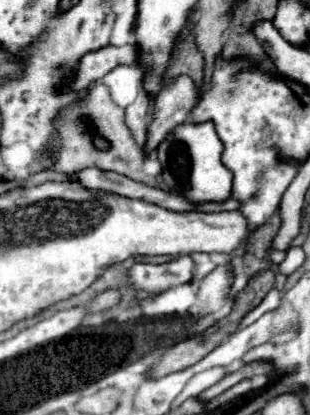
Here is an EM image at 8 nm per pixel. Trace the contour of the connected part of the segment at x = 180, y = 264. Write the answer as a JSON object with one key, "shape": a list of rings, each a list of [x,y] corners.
{"shape":[[[181,255],[163,265],[135,263],[129,271],[129,279],[135,289],[143,289],[147,293],[161,293],[169,287],[189,283],[193,279],[193,265],[195,263],[189,255]]]}

